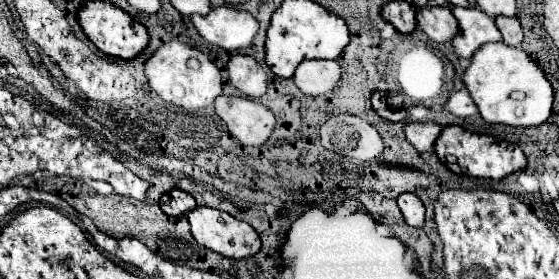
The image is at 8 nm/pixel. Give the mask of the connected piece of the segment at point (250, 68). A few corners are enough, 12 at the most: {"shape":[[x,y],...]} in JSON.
{"shape":[[233,54],[229,82],[247,98],[265,94],[267,74],[255,58]]}

